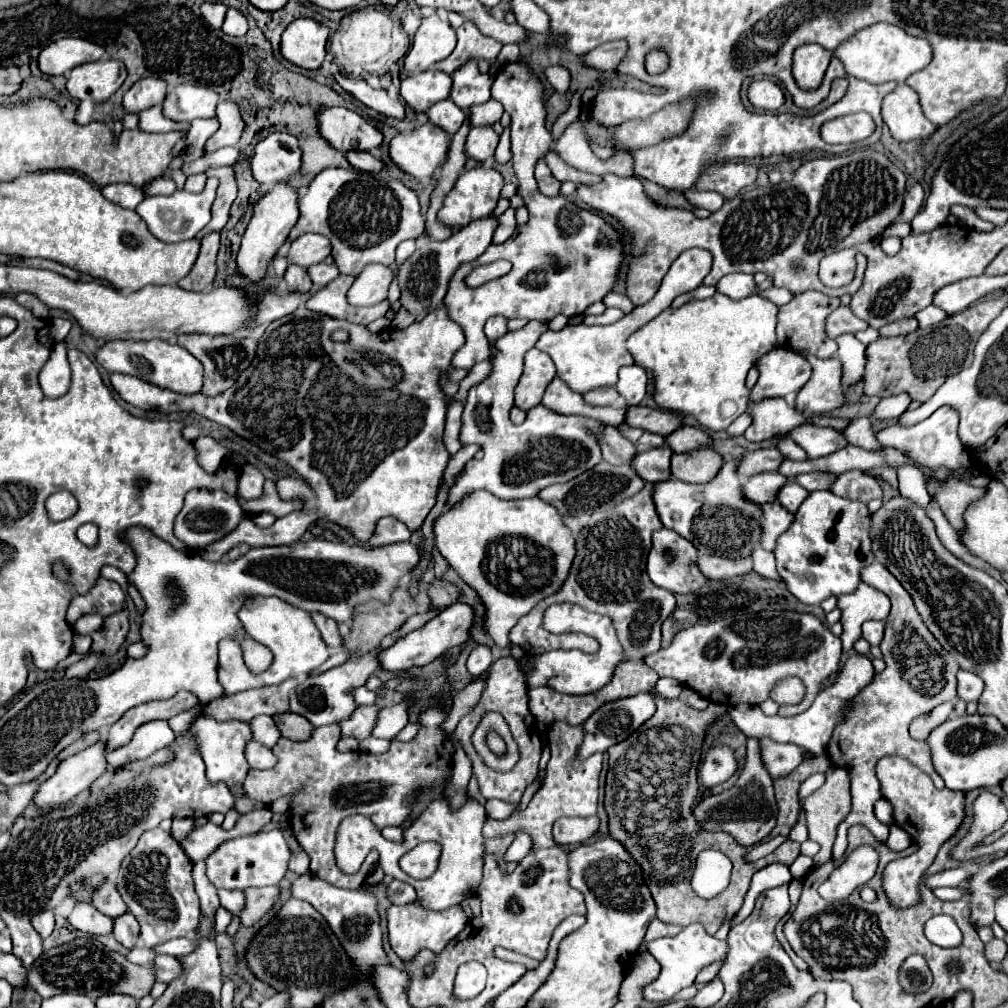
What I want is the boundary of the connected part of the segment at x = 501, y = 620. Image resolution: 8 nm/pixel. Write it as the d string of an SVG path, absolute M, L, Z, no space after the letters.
M473 492L453 508L443 512L435 522L435 546L443 558L457 570L457 574L481 596L487 606L485 630L493 636L499 648L509 646L509 630L525 616L539 600L555 594L565 582L571 562L575 558L575 538L563 524L561 514L541 498L527 500L499 500L491 492Z

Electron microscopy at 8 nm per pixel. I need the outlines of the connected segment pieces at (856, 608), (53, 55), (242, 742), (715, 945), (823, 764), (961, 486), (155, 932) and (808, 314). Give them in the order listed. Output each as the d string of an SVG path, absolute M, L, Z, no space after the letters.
M861 582L855 592L839 596L839 608L843 612L843 652L849 652L853 644L861 638L861 624L867 620L885 620L891 606L883 592Z
M63 38L43 48L43 52L39 54L39 68L43 74L61 76L75 68L77 64L95 62L101 60L103 56L105 48L95 42L83 38Z
M199 716L191 726L191 734L193 734L197 750L207 766L207 780L213 784L217 784L217 782L227 784L233 798L241 798L243 796L243 780L249 772L249 764L245 758L245 746L247 746L247 742L253 740L249 722L241 722L241 720L217 722L215 718Z
M689 924L687 928L681 930L681 934L673 938L661 938L647 943L648 952L655 956L661 965L659 978L645 986L643 996L651 1002L667 1002L671 1000L681 988L687 988L695 982L695 976L701 972L703 966L723 960L727 956L727 944L723 940L711 938L701 924Z
M819 754L819 756L813 756L809 762L803 762L789 776L779 778L779 780L773 782L778 815L777 826L768 837L789 835L789 830L792 829L797 816L799 816L799 786L801 786L801 782L805 778L809 778L811 774L815 774L815 772L827 772L827 768L829 768L827 756Z
M927 480L927 488L929 488L929 494L941 506L941 510L943 510L945 518L949 520L949 524L957 532L965 530L963 512L969 506L969 502L973 502L973 500L977 500L985 494L983 488L975 488L975 486L969 486L965 482L957 482L957 480L949 480L947 484Z
M161 828L143 832L139 844L123 860L115 886L129 912L141 924L141 944L145 948L155 948L171 938L189 936L195 924L199 924L199 898L195 896L191 870L193 864L181 844Z
M807 290L801 294L795 294L793 300L779 308L779 324L777 324L777 338L781 348L793 348L793 350L809 350L819 358L829 358L837 351L835 340L830 339L825 332L825 320L827 316L839 306L839 298L831 298L823 292Z

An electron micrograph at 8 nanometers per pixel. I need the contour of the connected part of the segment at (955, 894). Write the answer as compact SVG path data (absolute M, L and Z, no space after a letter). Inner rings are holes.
M959 886L959 888L937 888L937 890L933 890L933 892L935 892L935 896L939 896L941 900L959 900L959 898L963 898L963 896L969 896L963 886Z

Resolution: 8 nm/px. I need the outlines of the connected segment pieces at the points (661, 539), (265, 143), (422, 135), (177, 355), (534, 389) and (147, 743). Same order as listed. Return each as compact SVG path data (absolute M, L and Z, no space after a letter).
M661 528L661 530L653 532L653 548L651 548L649 558L647 558L647 574L653 580L653 584L667 588L673 594L697 592L707 580L695 568L695 564L691 564L695 560L695 554L697 552L695 552L693 544L689 544L689 540L683 540L677 532Z
M273 132L255 146L251 170L257 182L277 184L287 182L301 168L301 150L295 136Z
M429 122L413 134L395 136L389 146L389 154L399 168L417 180L431 178L435 168L447 160L447 152L449 134Z
M111 340L103 342L97 348L97 362L107 372L121 372L131 374L141 380L147 380L151 384L191 394L195 390L203 388L203 364L191 356L185 348L179 344L171 344L165 340Z
M531 348L525 356L525 370L515 390L515 406L521 410L531 410L535 404L541 404L543 392L555 378L555 364L545 352Z
M165 720L147 722L147 724L137 728L133 740L127 746L117 748L113 752L107 752L107 764L117 770L117 768L121 768L125 764L145 760L155 750L165 748L173 740L175 740L175 734L171 732L171 728L169 728L169 724Z

